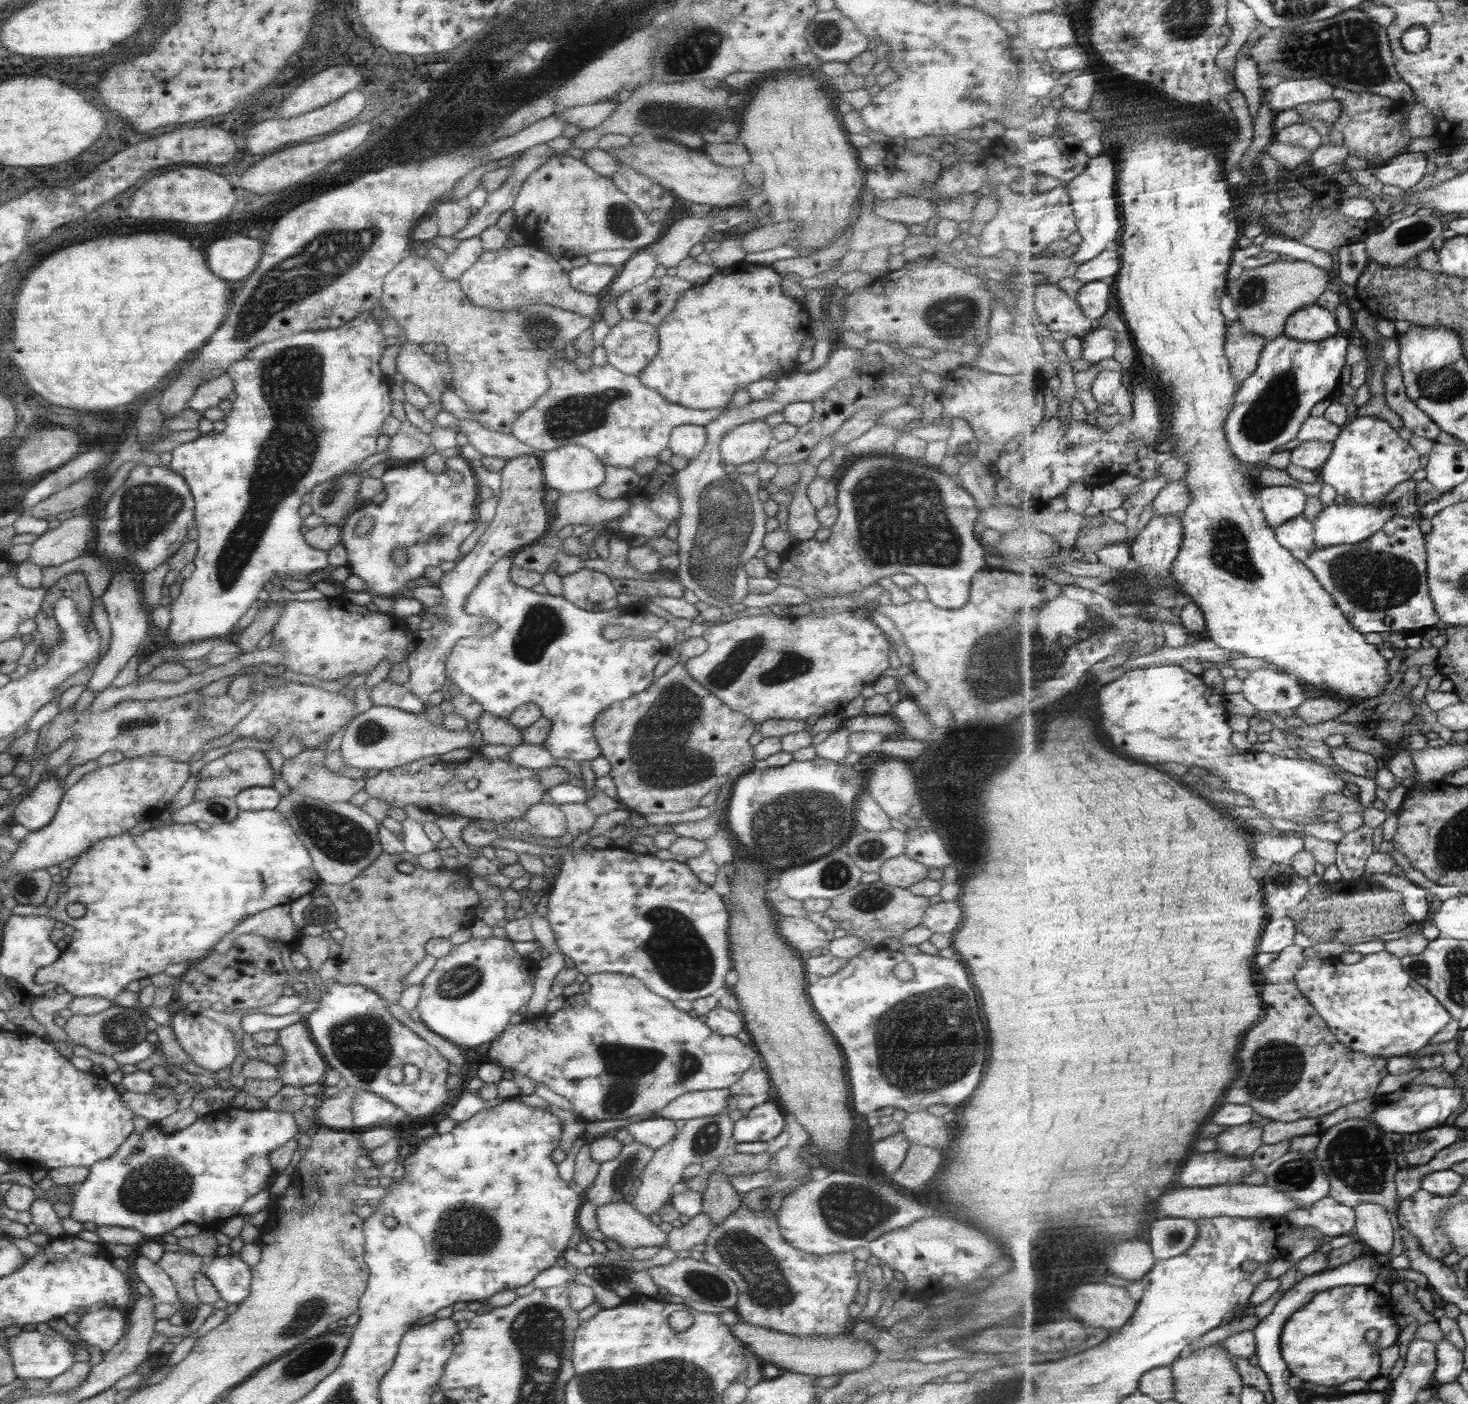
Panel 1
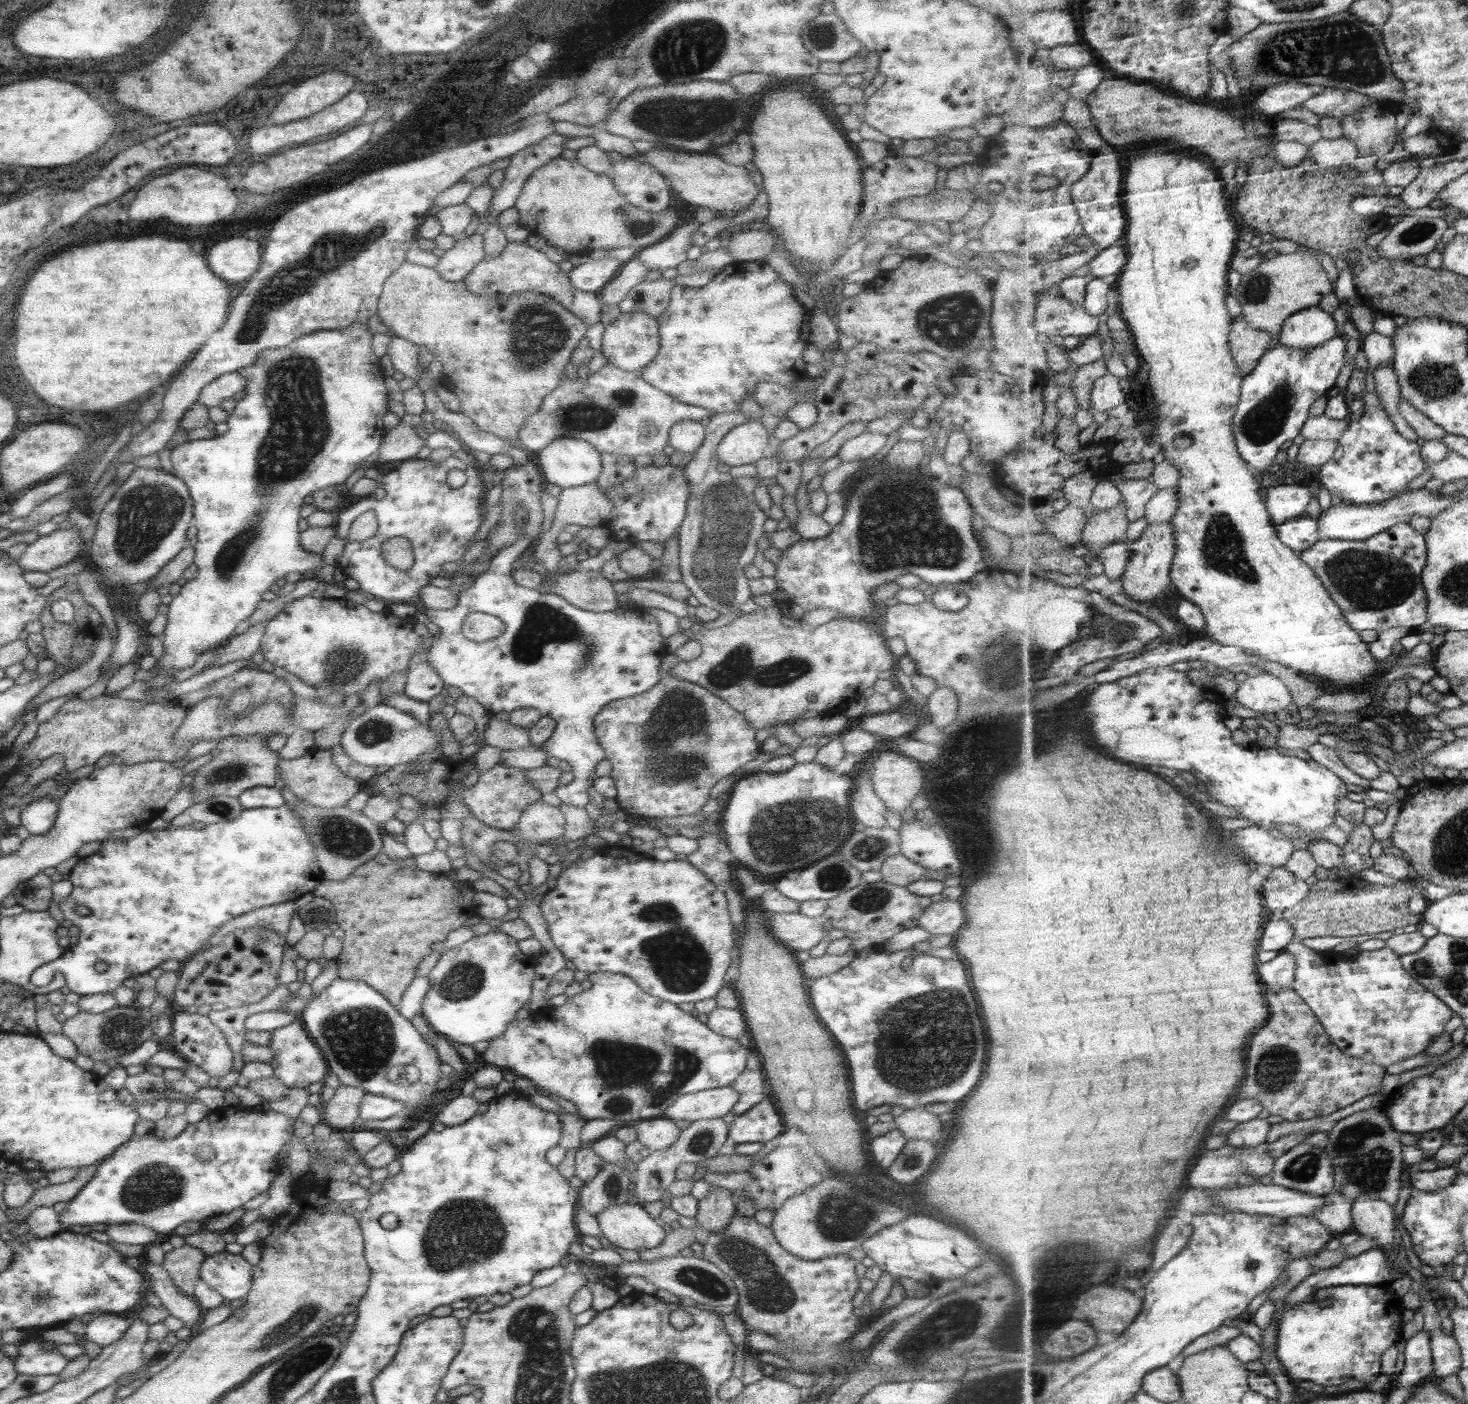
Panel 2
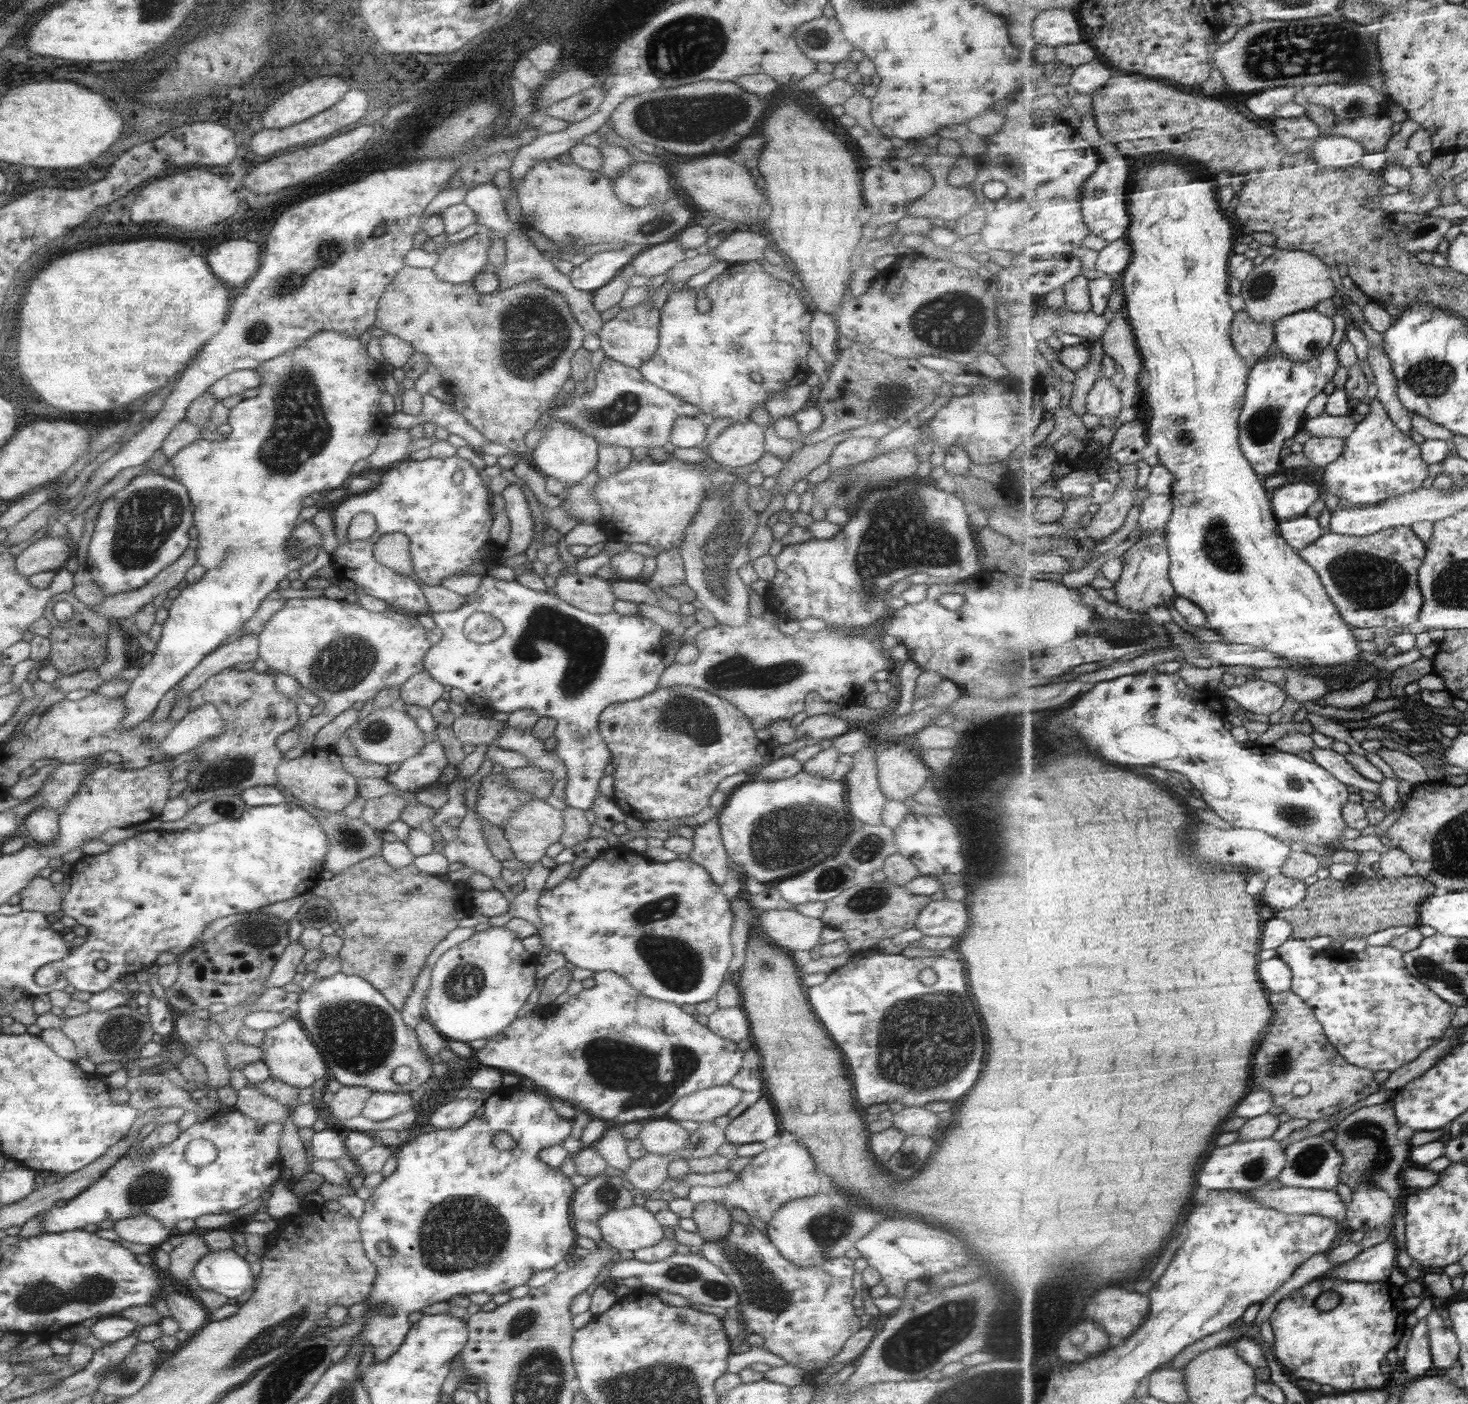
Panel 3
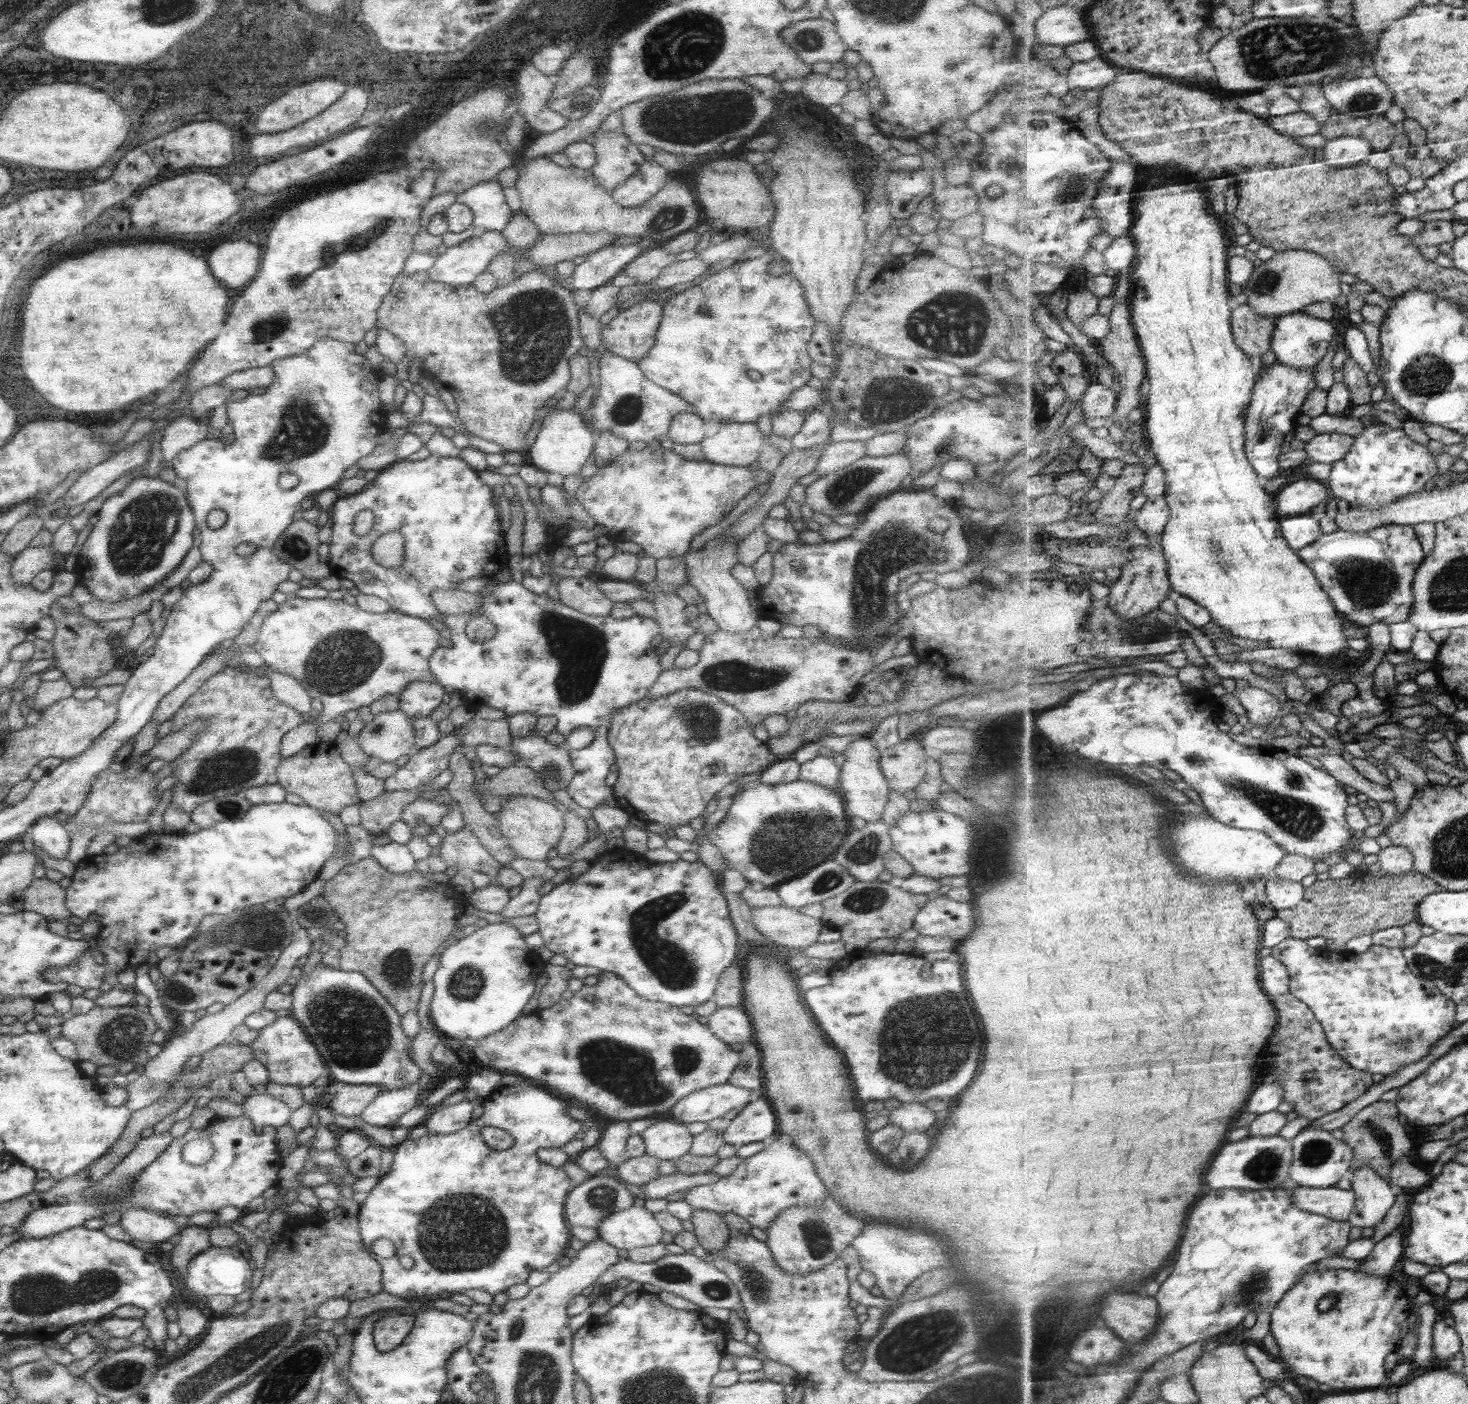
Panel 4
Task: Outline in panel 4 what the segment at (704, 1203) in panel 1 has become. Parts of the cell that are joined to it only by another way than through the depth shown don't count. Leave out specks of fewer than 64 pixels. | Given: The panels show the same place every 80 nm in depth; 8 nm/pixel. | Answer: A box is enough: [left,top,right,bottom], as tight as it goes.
[690,1210,729,1253]

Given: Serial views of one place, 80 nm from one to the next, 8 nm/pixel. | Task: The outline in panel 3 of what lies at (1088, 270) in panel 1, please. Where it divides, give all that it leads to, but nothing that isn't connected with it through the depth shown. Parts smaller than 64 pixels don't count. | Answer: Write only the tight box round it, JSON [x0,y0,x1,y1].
[1095,238,1132,278]

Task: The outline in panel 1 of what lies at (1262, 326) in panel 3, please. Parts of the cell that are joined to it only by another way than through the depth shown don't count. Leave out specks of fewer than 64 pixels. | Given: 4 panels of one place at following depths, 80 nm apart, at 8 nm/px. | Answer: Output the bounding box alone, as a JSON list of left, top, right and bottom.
[1226,320,1272,387]

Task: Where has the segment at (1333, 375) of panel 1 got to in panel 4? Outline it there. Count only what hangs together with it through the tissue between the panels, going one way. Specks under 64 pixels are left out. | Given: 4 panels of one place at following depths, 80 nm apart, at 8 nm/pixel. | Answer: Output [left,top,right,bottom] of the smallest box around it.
[1246,361,1317,481]

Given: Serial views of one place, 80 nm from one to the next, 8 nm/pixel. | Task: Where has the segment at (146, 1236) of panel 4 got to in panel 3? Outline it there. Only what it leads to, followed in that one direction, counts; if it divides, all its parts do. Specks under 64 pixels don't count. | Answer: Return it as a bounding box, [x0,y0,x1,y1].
[112,1215,169,1246]

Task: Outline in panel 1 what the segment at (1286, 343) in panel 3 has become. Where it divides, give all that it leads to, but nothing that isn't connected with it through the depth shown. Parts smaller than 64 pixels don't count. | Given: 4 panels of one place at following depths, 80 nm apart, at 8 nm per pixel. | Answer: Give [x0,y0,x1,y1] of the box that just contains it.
[1284,304,1341,342]

